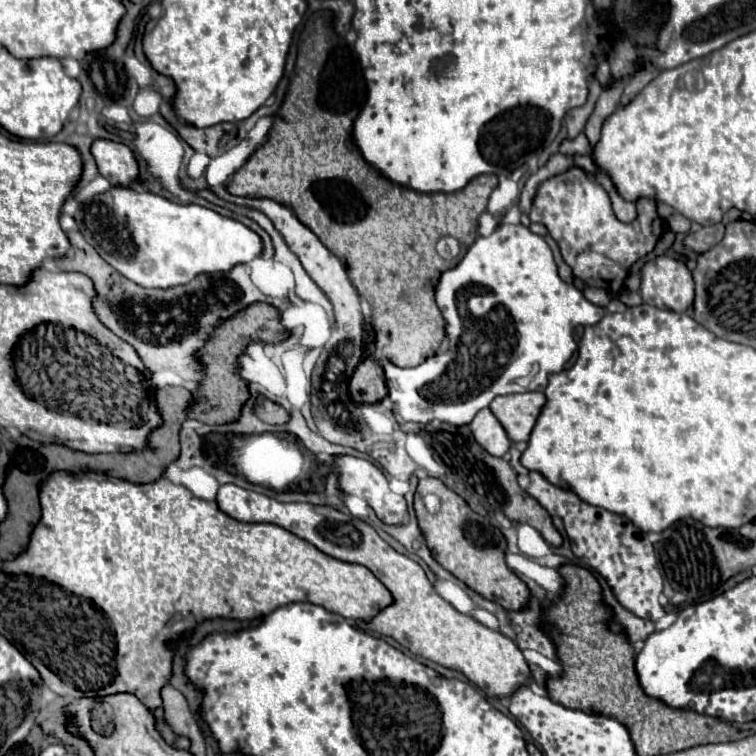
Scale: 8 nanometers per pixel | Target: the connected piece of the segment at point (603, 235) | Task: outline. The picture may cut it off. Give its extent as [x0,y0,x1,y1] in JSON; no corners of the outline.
[529,168,665,296]

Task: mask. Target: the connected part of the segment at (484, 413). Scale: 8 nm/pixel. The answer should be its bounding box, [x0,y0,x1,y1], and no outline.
[469,408,511,456]

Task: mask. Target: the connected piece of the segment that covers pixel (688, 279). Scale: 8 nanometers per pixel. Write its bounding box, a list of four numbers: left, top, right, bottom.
[641,256,695,312]

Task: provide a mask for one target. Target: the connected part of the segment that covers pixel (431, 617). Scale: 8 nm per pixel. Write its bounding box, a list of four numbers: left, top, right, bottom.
[217,484,531,698]

